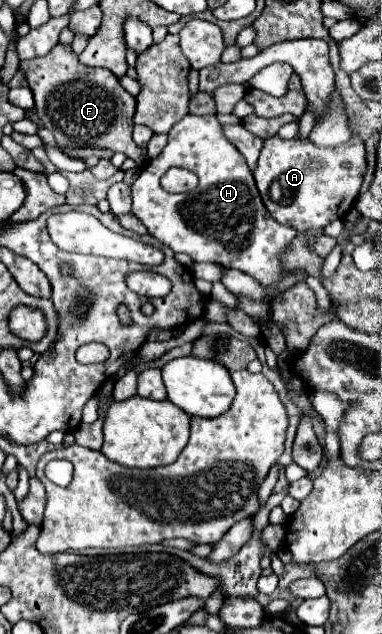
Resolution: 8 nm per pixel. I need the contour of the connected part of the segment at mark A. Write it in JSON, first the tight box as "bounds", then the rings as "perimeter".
{"bounds":[253,132,365,232],"perimeter":[[[355,132],[349,142],[335,148],[321,148],[301,136],[291,140],[271,136],[261,150],[253,176],[271,216],[279,224],[289,224],[303,232],[309,228],[325,228],[351,212],[359,196],[365,166],[365,144]]]}

